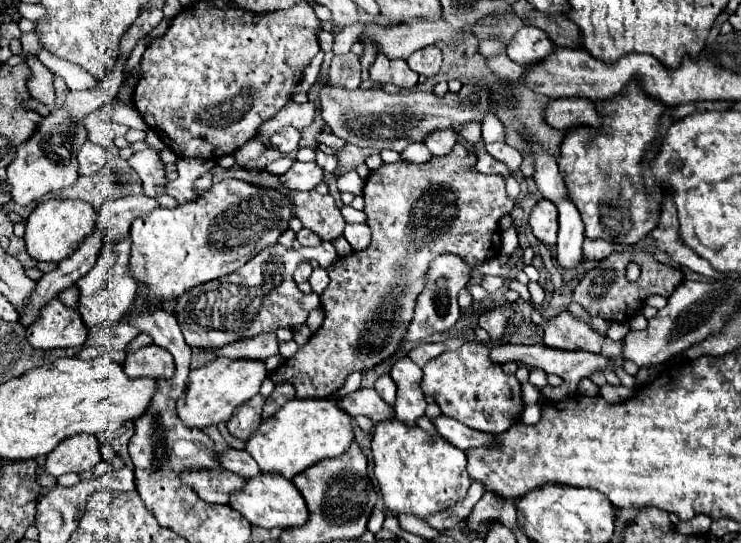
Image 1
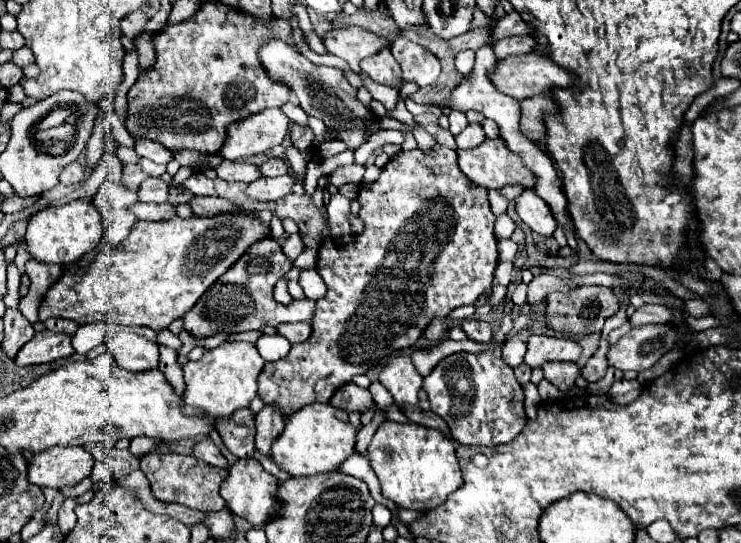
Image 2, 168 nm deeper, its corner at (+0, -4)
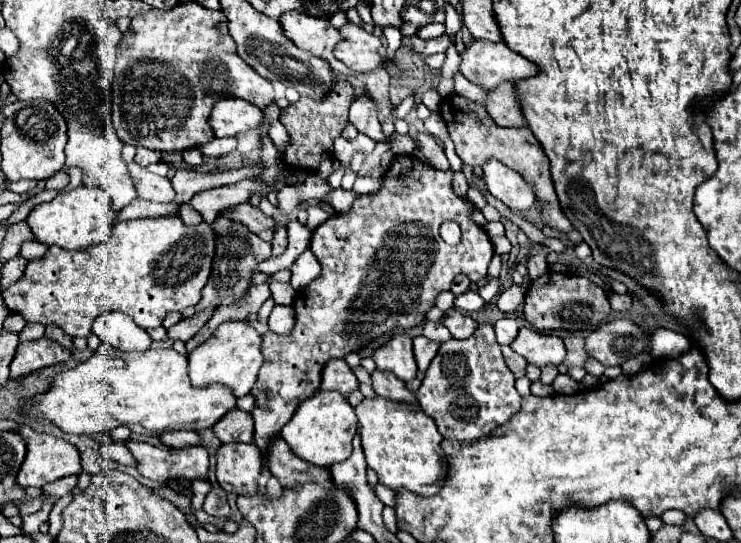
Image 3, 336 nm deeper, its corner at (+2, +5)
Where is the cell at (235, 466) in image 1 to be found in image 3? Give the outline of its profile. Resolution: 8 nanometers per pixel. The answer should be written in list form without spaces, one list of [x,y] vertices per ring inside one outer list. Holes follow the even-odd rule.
[[[175,432],[175,434],[163,434],[163,436],[159,436],[159,440],[161,440],[165,446],[171,446],[171,448],[203,446],[203,440],[201,440],[199,432]]]

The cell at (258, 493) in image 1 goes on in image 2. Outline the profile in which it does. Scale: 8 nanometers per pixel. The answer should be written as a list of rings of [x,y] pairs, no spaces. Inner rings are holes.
[[[239,459],[233,467],[229,467],[227,479],[221,483],[221,497],[225,499],[231,513],[247,519],[251,525],[263,525],[271,513],[279,507],[275,501],[277,479],[269,475],[257,459]]]

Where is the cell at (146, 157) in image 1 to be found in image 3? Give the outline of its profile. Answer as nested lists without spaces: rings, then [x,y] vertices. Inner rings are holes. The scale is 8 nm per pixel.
[[[129,164],[129,174],[131,174],[133,184],[137,188],[137,196],[143,200],[171,202],[171,198],[175,196],[169,178],[157,176],[139,164]]]

